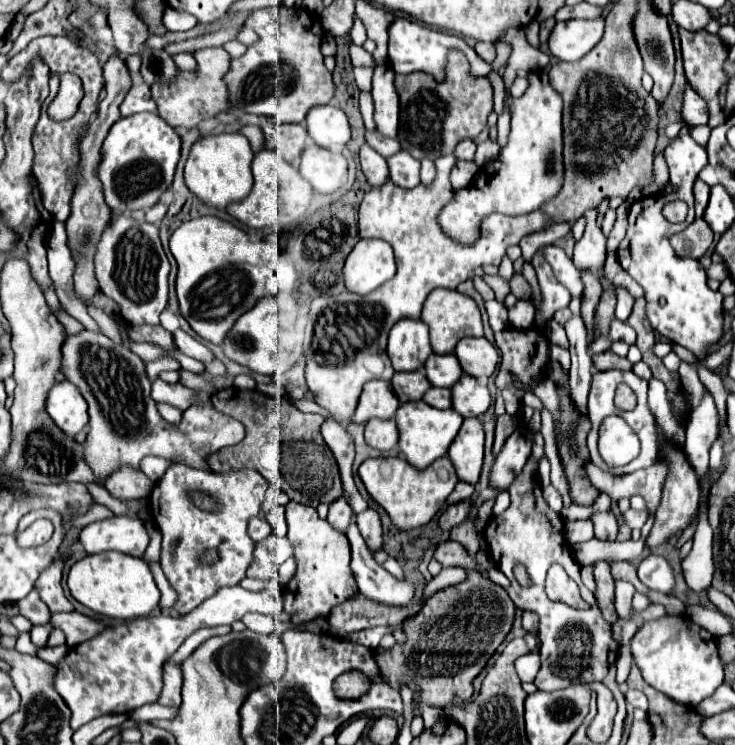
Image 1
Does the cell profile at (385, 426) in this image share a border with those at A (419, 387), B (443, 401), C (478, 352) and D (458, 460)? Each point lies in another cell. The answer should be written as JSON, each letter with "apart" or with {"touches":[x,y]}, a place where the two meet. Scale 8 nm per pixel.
{"A":"apart","B":"apart","C":"apart","D":"apart"}

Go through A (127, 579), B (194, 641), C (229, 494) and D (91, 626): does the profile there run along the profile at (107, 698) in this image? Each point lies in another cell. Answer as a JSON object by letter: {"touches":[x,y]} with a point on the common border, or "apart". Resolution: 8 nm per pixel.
{"A":{"touches":[136,618]},"B":{"touches":[195,631]},"C":{"touches":[205,600]},"D":{"touches":[88,639]}}

